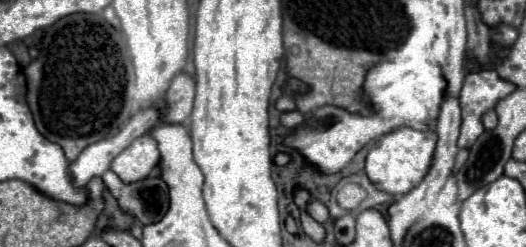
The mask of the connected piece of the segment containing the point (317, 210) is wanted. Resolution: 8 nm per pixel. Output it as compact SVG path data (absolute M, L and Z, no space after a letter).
M310 201L308 203L308 213L312 215L312 219L316 221L326 221L330 215L328 215L328 209L322 201Z

